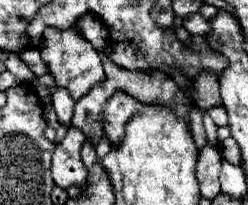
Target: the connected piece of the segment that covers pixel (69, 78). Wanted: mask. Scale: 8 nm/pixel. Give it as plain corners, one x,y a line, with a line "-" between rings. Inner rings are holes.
74,25
70,29
52,29
52,27
44,29
40,51
42,51
42,59
48,63
50,73
56,79
56,85
66,87
76,101
104,79
104,69
102,69
98,51
92,47
88,39
82,37
80,29

